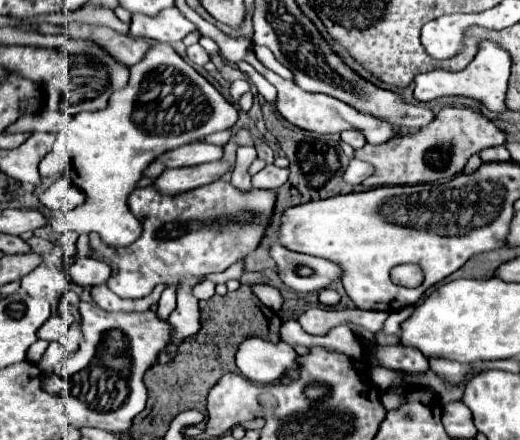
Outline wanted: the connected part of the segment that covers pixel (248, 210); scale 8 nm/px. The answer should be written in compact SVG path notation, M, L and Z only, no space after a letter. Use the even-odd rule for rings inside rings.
M215 180L199 190L189 190L187 194L181 196L161 196L157 194L151 186L147 188L137 188L129 194L129 210L143 222L143 234L137 238L133 244L125 248L111 248L107 244L99 244L99 238L95 232L89 234L89 246L93 250L91 258L95 260L111 260L117 266L117 274L113 274L107 280L107 286L121 298L141 298L149 294L149 288L155 288L155 284L177 284L179 294L177 294L177 308L173 310L168 318L169 323L173 324L175 334L173 334L173 344L179 344L183 338L195 334L199 330L199 306L197 298L187 294L195 282L201 280L203 274L209 272L223 272L231 264L245 260L263 240L273 210L275 210L277 194L273 190L239 190L231 182L225 180Z

